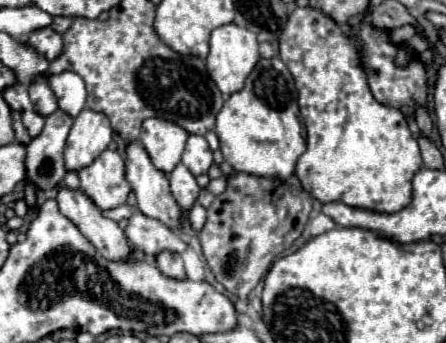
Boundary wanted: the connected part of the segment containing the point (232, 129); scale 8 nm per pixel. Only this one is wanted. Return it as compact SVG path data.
M280 57L258 61L250 77L246 79L244 89L238 93L232 93L230 99L220 109L216 117L214 133L220 139L220 151L226 163L230 163L236 171L250 173L256 177L292 177L294 175L296 161L306 151L306 129L300 121L298 91L294 85L294 77L290 77L290 71L286 69Z

